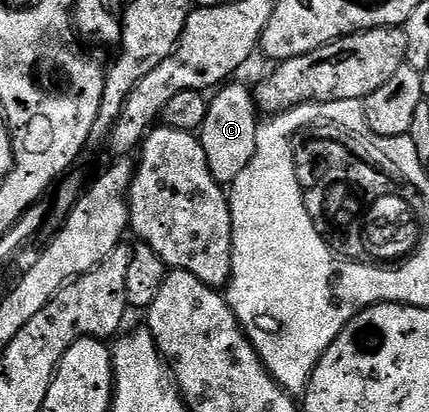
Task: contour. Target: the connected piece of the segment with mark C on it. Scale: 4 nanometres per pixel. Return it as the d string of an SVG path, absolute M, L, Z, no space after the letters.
M237 80L222 85L209 98L207 120L203 120L199 137L203 144L203 152L207 152L207 164L211 168L211 176L222 184L231 184L251 164L255 156L259 111L252 89L240 86Z

